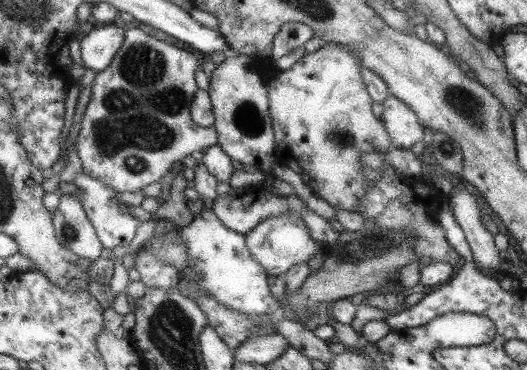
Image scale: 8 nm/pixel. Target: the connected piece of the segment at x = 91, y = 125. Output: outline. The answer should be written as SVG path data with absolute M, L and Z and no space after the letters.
M136 25L124 26L121 46L110 65L95 73L90 86L90 101L81 117L79 134L75 138L82 173L118 193L134 193L147 185L158 183L160 178L169 173L175 161L180 161L182 157L192 157L194 152L202 153L202 150L216 144L216 131L212 127L198 127L189 117L189 107L197 90L196 57L186 50L154 39L142 29L138 31Z

